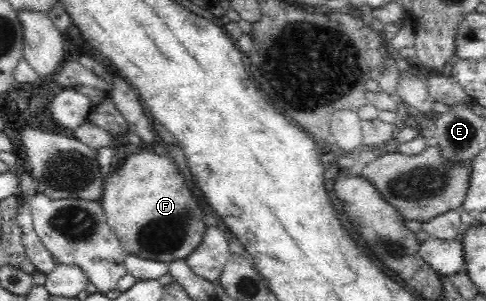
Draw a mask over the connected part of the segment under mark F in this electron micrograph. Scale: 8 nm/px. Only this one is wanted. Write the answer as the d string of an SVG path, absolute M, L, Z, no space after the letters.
M142 146L140 150L130 154L124 163L113 173L104 179L102 197L100 202L104 209L104 215L120 240L121 248L126 254L133 254L145 260L156 260L157 262L173 262L173 260L186 259L202 241L204 230L203 209L197 206L193 200L189 188L185 186L183 176L179 174L173 160L151 154Z

